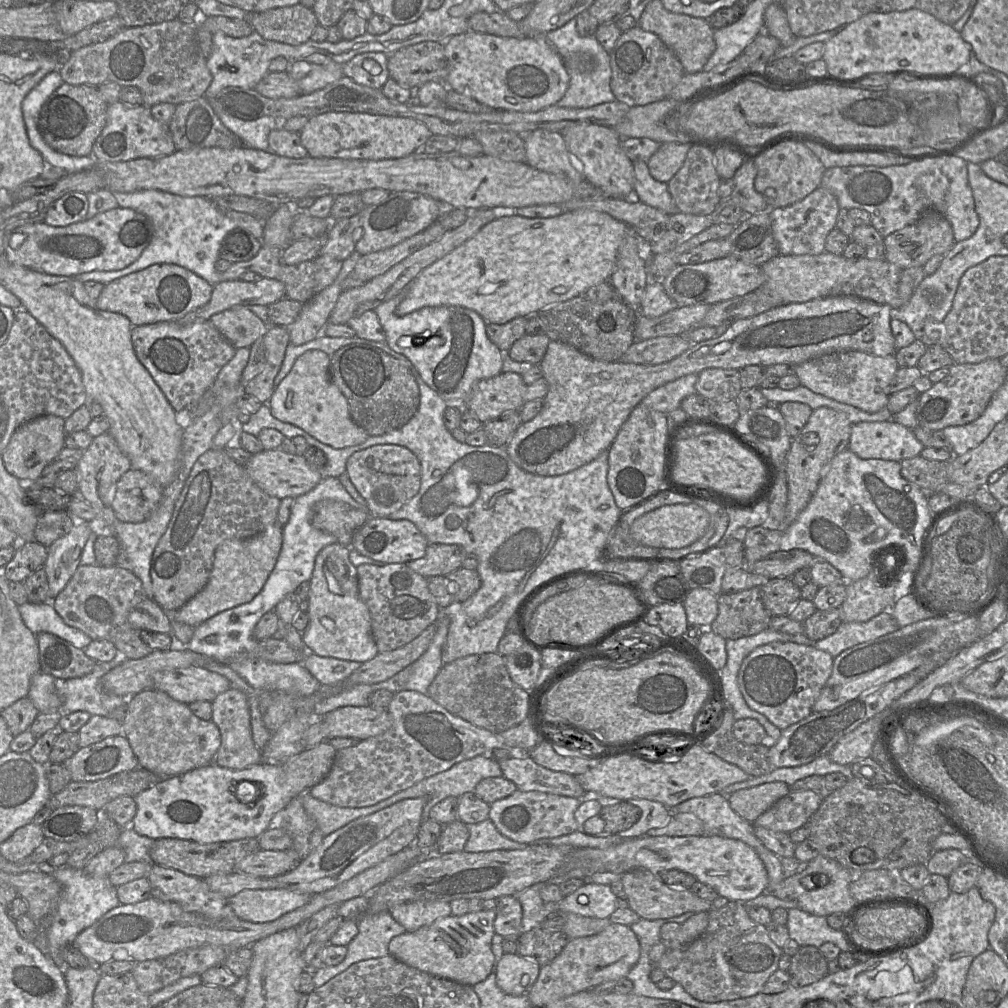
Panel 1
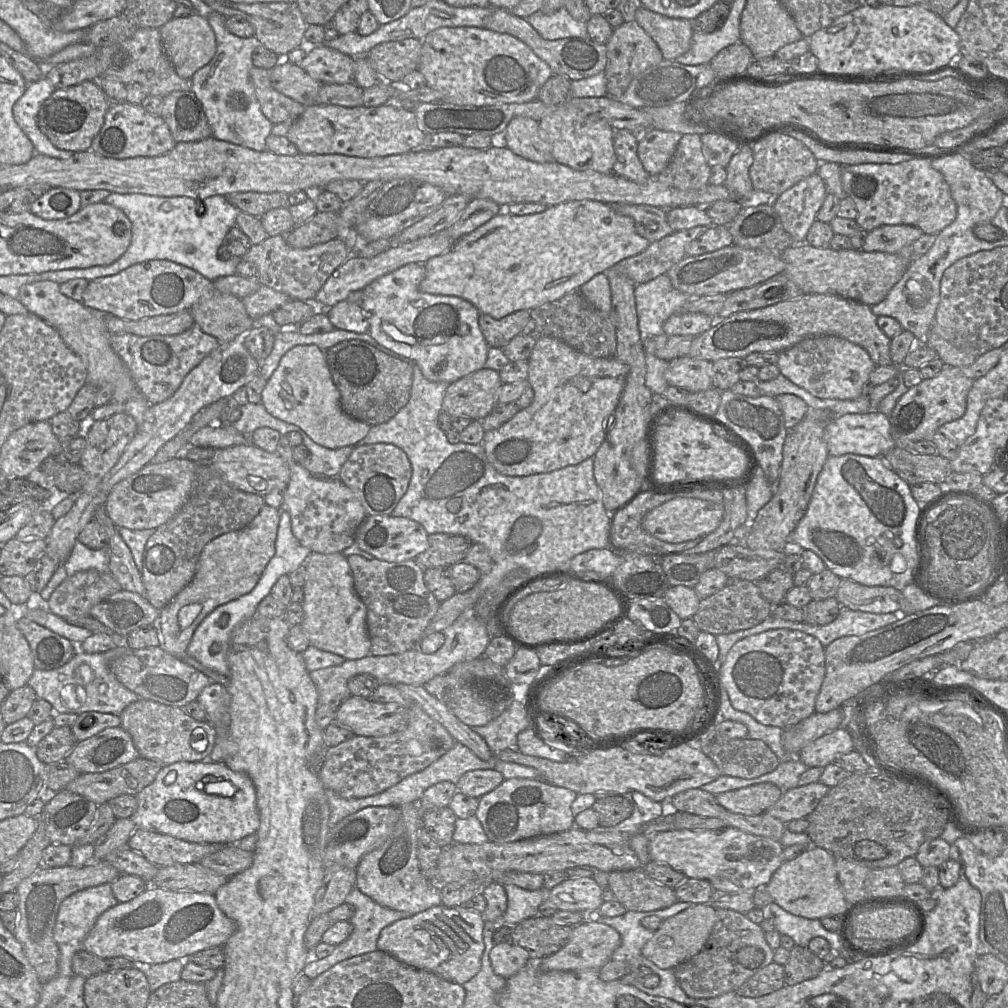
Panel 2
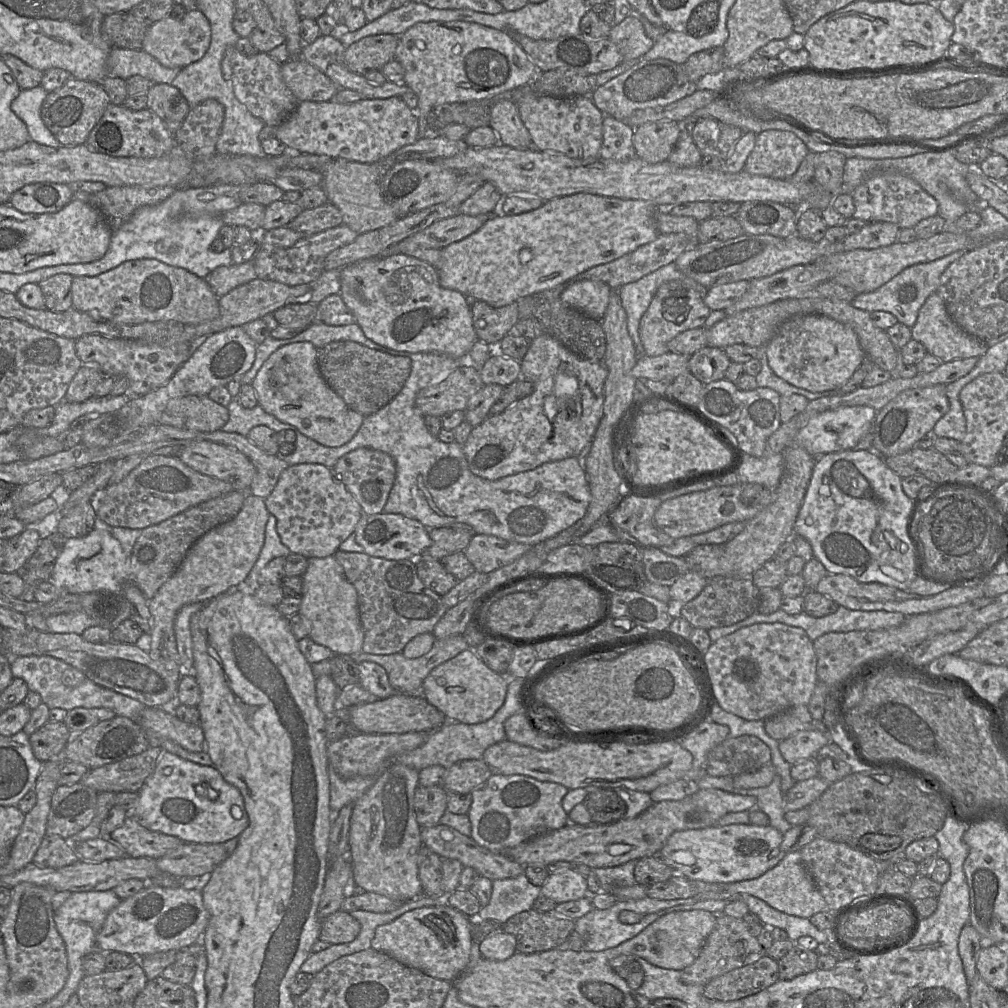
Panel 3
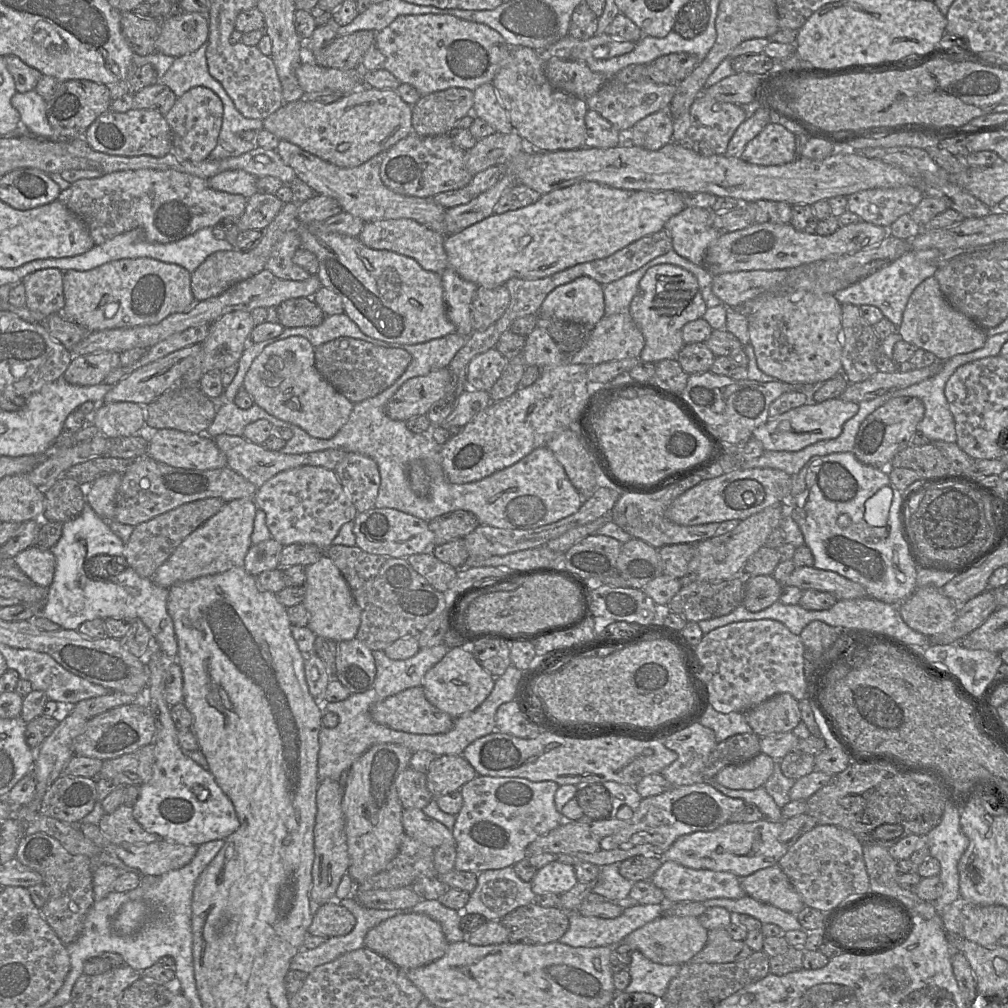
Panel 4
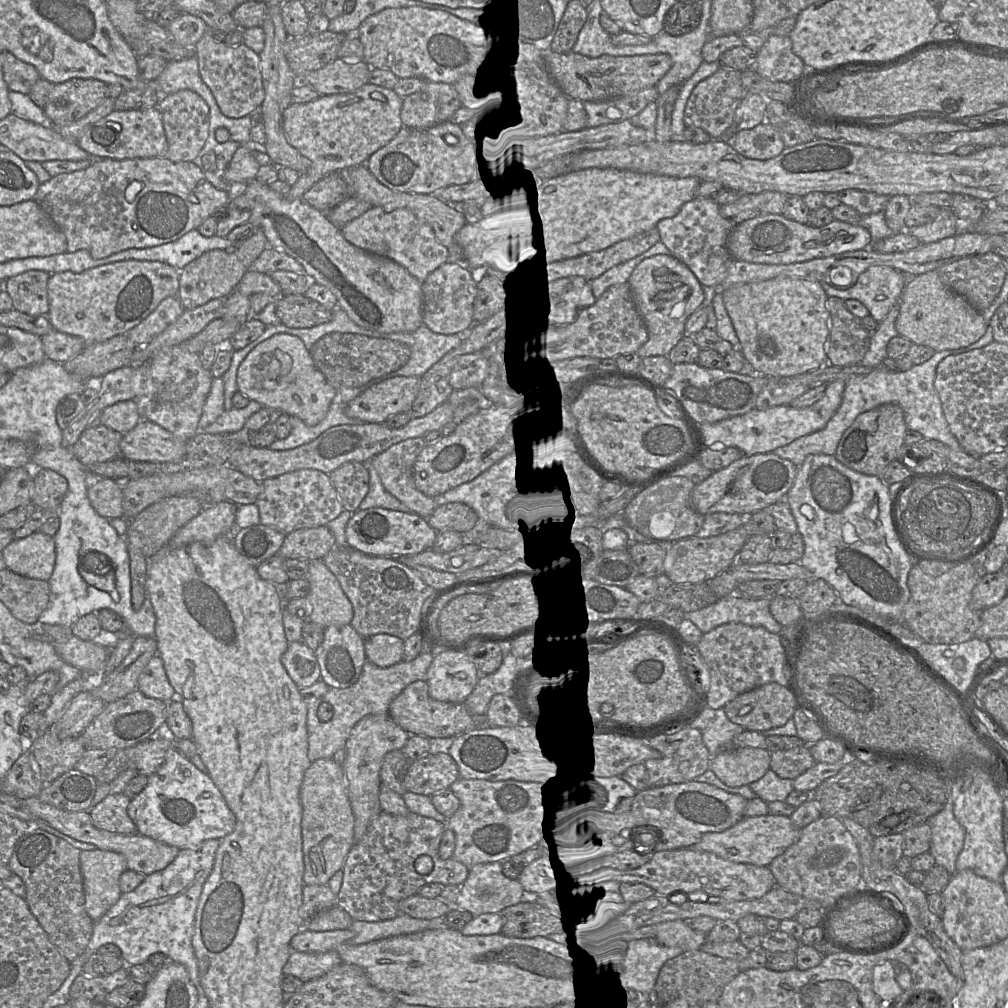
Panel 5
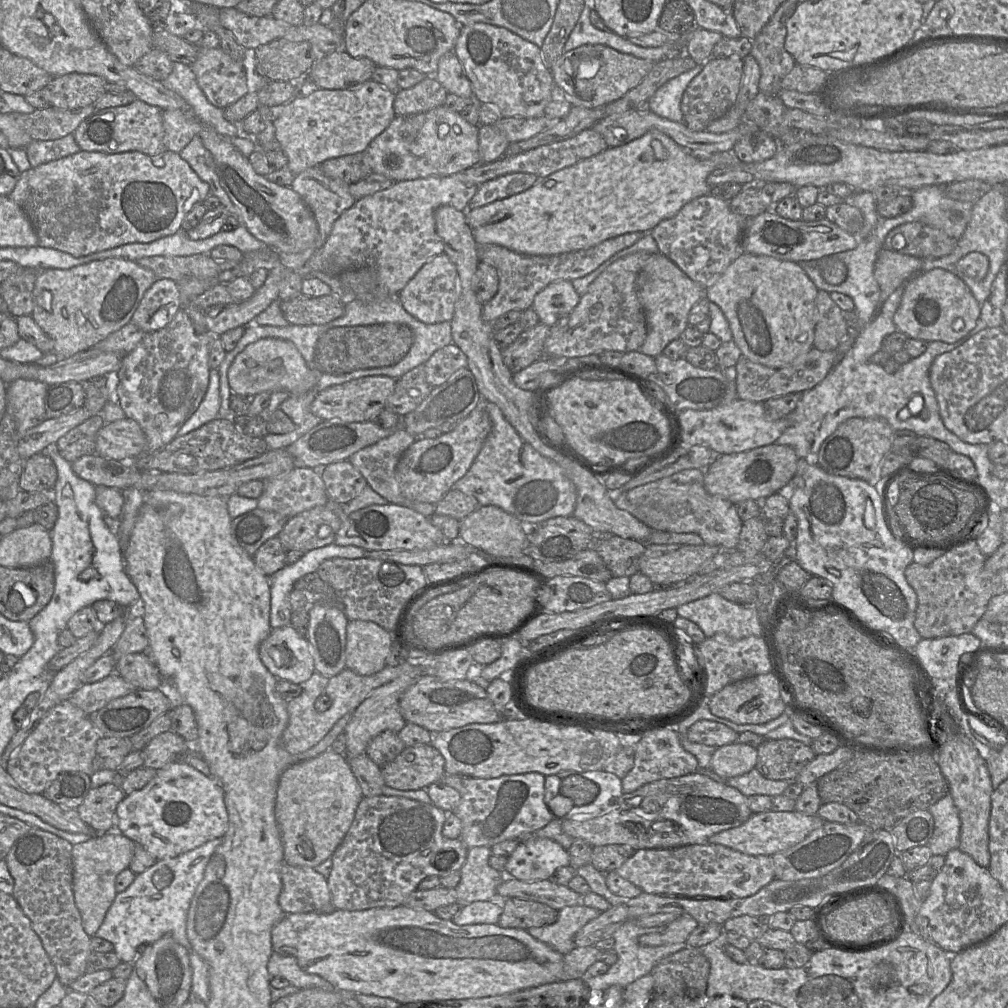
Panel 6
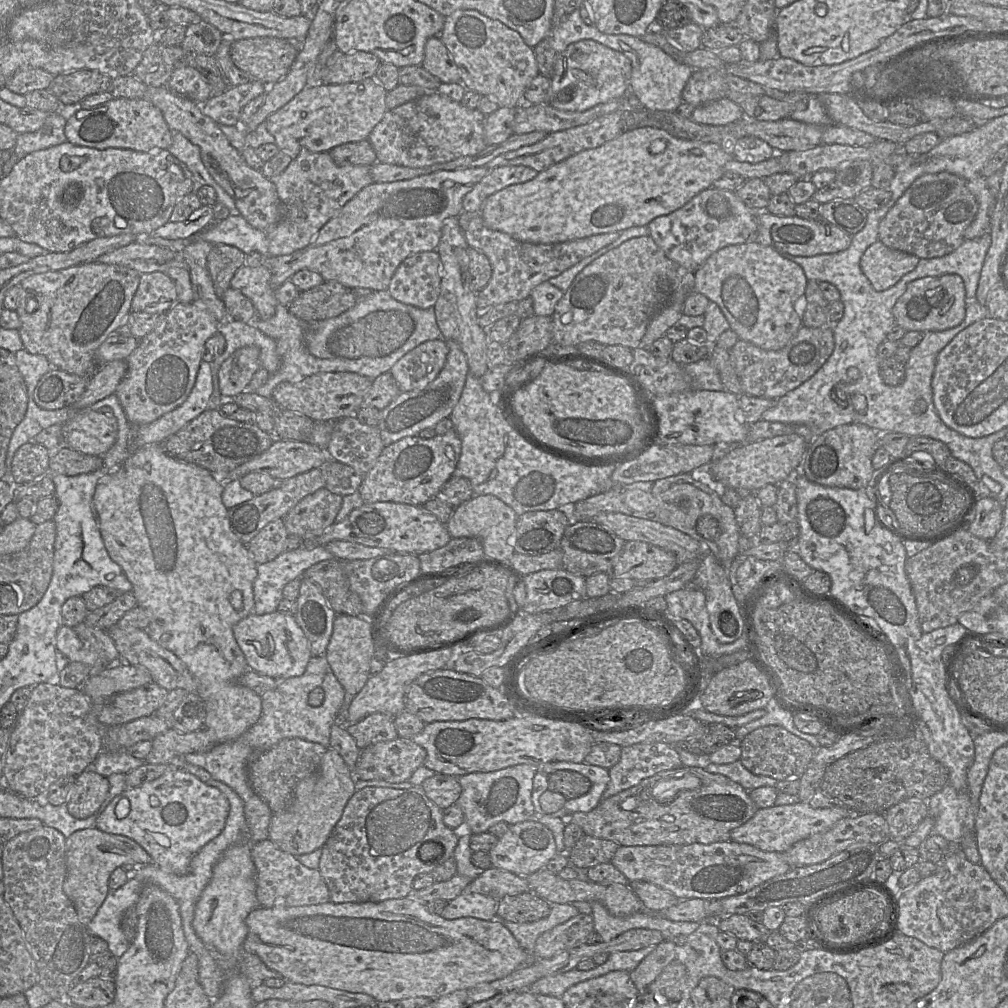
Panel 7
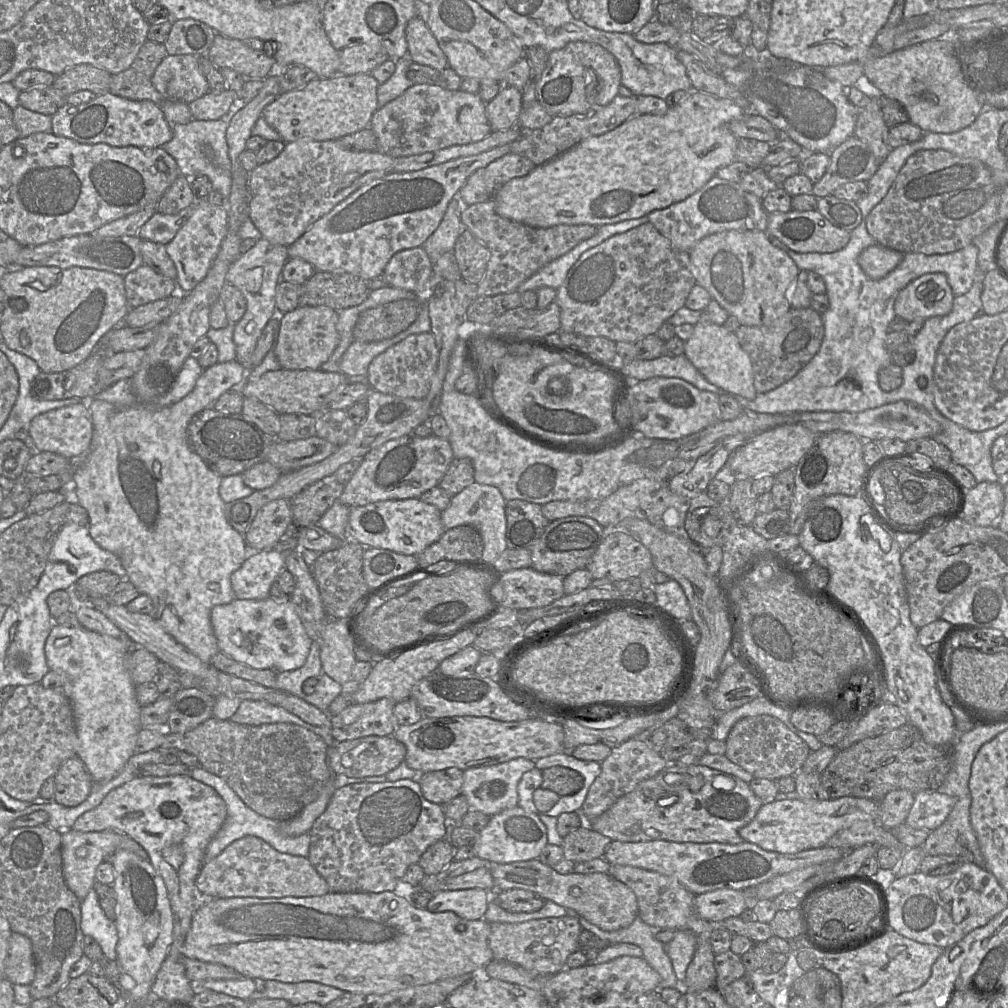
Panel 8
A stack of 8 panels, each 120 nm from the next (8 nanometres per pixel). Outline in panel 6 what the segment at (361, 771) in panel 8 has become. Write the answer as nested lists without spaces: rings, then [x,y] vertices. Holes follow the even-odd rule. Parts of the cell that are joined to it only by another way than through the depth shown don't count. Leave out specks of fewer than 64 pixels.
[[[430,744],[406,746],[391,762],[381,766],[385,785],[400,790],[426,789],[440,781],[445,773],[445,759]]]

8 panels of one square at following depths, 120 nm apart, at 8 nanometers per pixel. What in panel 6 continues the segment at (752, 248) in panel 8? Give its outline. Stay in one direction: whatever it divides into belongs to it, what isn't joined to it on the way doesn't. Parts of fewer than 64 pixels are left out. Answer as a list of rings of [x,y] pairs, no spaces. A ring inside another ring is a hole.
[[[743,252],[717,280],[705,287],[704,297],[721,308],[742,355],[764,366],[783,368],[814,347],[818,291],[797,262]]]

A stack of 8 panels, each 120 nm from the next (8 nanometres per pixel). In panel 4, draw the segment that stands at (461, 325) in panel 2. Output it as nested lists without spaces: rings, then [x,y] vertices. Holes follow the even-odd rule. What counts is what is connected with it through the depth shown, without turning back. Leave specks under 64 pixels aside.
[[[299,225],[299,234],[301,238],[301,247],[313,253],[318,260],[318,271],[316,276],[319,278],[321,285],[341,297],[344,313],[360,328],[360,330],[367,336],[392,343],[400,344],[418,344],[430,341],[432,339],[441,338],[448,334],[456,332],[455,325],[448,319],[446,313],[446,305],[444,301],[444,291],[441,281],[440,273],[430,272],[423,269],[420,264],[405,255],[398,254],[389,250],[375,250],[364,245],[358,238],[344,236],[336,233],[325,233],[312,228],[309,225]]]

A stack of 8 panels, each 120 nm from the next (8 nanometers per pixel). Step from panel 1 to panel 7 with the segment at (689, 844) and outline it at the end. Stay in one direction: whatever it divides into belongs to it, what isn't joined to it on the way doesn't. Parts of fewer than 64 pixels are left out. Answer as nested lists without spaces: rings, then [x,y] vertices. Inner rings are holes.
[[[799,802],[796,804],[789,804],[789,805],[782,805],[782,806],[772,806],[772,807],[768,807],[765,809],[758,809],[757,812],[753,815],[753,817],[751,819],[749,819],[747,822],[745,822],[743,825],[733,829],[730,832],[730,840],[734,841],[734,842],[738,842],[738,843],[746,843],[746,844],[750,844],[752,846],[757,847],[758,849],[762,850],[762,851],[767,851],[767,852],[785,852],[788,849],[790,849],[794,844],[796,844],[797,842],[806,839],[808,837],[811,837],[812,835],[815,835],[817,833],[821,833],[824,831],[827,831],[828,829],[830,829],[833,825],[835,825],[839,820],[847,818],[849,816],[854,816],[855,814],[860,814],[860,813],[854,813],[850,808],[846,807],[846,806],[836,806],[833,808],[813,808],[809,805],[809,803],[803,803],[803,802]]]

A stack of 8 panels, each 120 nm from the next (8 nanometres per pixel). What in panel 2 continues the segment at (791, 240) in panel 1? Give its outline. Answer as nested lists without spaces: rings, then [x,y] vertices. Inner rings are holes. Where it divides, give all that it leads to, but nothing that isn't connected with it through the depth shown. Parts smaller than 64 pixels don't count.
[[[814,173],[774,200],[774,209],[794,244],[805,242],[811,225],[817,220],[817,213],[826,194],[824,180],[818,173]]]

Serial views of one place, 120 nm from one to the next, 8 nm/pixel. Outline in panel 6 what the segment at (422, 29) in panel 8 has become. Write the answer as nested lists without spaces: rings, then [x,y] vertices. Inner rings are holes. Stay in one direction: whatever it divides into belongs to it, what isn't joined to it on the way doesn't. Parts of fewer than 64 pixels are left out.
[[[453,52],[444,54],[438,61],[437,71],[433,76],[448,93],[465,99],[473,97],[472,85],[462,65]]]

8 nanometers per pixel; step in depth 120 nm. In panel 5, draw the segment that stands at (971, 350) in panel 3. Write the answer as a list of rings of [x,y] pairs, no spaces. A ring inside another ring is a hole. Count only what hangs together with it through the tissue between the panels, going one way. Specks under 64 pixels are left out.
[[[933,270],[908,279],[900,298],[895,327],[899,335],[912,343],[931,347],[934,351],[943,351],[975,343],[985,334],[988,323],[984,313],[947,288],[938,271]]]

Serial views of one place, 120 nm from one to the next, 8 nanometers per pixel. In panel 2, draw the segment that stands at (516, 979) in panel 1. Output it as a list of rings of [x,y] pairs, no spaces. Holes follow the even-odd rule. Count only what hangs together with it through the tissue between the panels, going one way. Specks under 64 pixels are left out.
[[[514,943],[495,944],[489,958],[494,973],[504,979],[518,973],[530,960],[527,951]]]

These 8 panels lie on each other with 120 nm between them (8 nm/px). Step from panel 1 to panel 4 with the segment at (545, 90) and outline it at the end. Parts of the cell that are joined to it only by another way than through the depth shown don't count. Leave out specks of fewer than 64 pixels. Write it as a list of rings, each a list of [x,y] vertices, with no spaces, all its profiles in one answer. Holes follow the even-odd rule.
[[[438,14],[397,17],[389,26],[377,32],[375,47],[385,57],[384,69],[392,73],[400,83],[413,86],[421,96],[448,88],[473,91],[482,84],[491,83],[512,48],[497,31],[485,24]]]

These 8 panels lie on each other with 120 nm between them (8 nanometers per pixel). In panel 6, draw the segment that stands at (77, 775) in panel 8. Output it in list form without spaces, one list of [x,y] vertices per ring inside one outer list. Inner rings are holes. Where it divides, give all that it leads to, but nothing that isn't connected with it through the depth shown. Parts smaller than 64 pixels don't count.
[[[112,783],[91,788],[76,809],[80,818],[97,834],[104,834],[116,825],[116,809],[125,798],[124,791]]]

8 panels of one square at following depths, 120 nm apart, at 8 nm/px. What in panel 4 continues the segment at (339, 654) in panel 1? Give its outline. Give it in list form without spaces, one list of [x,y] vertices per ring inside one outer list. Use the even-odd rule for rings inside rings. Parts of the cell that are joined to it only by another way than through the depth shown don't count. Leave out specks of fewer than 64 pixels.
[[[327,556],[305,567],[306,582],[303,604],[308,612],[308,627],[315,635],[336,642],[356,638],[361,623],[361,611],[340,570]]]

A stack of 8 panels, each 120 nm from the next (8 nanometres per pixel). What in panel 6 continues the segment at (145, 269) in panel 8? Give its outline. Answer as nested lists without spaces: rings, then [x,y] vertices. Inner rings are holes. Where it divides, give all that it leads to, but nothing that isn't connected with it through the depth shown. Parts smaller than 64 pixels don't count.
[[[159,278],[144,294],[131,321],[145,333],[150,333],[164,328],[179,309],[181,297],[177,282]]]

